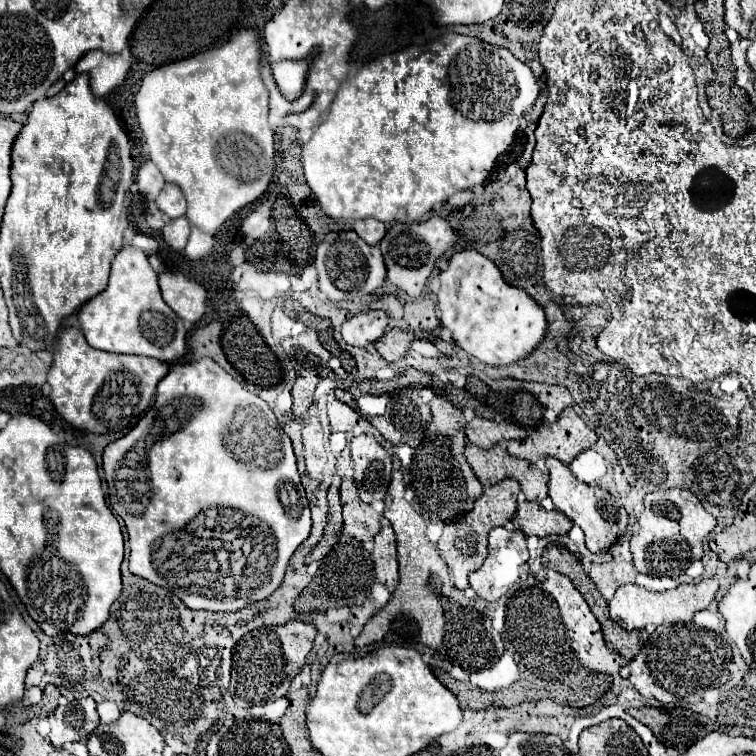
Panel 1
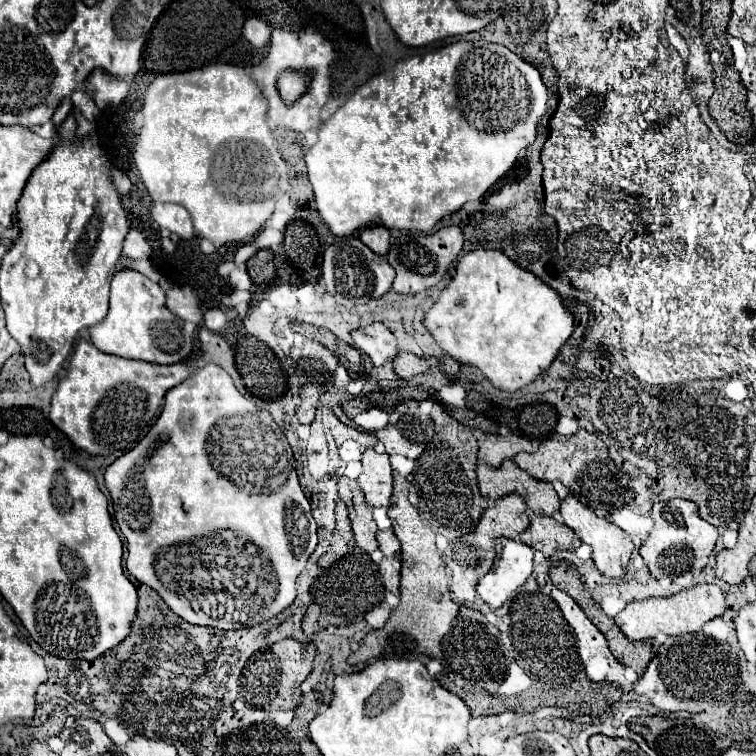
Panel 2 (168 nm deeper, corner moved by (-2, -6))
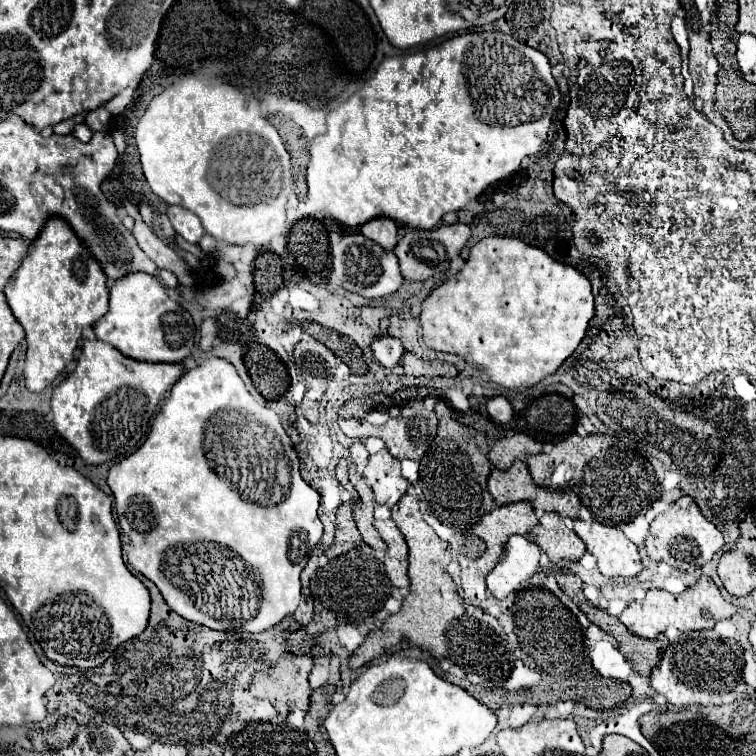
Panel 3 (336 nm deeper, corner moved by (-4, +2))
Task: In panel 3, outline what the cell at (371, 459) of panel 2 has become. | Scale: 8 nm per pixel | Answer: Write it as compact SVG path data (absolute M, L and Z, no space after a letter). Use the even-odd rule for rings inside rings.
M388 449L370 455L364 477L374 491L376 503L380 505L396 505L408 489L408 481L400 475L400 461L392 457Z

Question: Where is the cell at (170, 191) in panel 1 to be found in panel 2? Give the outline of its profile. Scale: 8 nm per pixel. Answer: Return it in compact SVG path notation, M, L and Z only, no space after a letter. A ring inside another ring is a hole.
M154 203L152 217L160 227L168 229L170 233L176 233L184 241L192 241L196 237L192 221L190 221L190 215L182 205Z

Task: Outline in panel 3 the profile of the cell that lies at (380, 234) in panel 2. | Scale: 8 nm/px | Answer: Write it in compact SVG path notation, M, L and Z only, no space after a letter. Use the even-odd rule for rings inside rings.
M380 217L380 219L372 219L366 225L360 227L362 235L380 243L384 249L394 249L396 245L396 223L388 217Z

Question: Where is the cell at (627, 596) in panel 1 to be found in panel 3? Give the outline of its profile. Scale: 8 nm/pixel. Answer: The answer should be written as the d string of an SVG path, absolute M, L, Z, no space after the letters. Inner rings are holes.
M700 577L696 585L688 587L684 593L680 595L672 595L668 591L662 589L654 589L648 591L648 595L644 599L634 601L634 605L628 605L622 615L620 621L638 637L644 639L654 639L658 633L662 633L664 629L668 629L670 625L680 629L680 631L698 631L698 629L710 629L714 627L716 621L720 619L728 619L736 613L736 607L728 601L724 601L724 597L720 595L718 585L710 579L710 577Z

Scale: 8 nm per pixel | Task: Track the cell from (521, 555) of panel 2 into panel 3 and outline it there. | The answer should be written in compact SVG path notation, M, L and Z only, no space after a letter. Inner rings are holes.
M512 535L506 543L502 563L496 565L488 577L486 585L496 599L508 597L512 591L520 589L538 569L540 547L522 535Z

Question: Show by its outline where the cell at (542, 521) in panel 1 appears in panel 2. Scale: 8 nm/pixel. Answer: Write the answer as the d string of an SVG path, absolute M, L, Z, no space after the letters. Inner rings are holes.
M544 515L532 517L530 527L520 535L520 539L532 549L542 551L546 559L552 557L554 551L576 551L582 543L578 535L570 531L570 527Z

